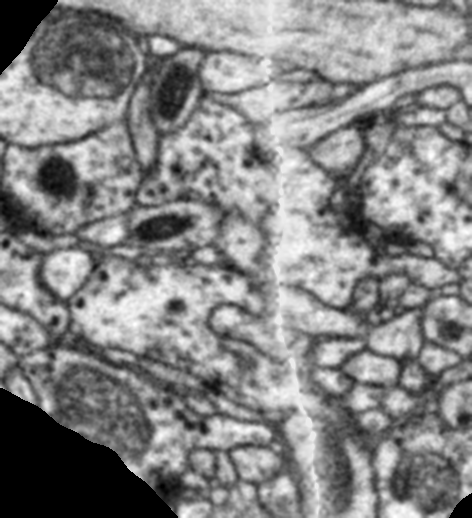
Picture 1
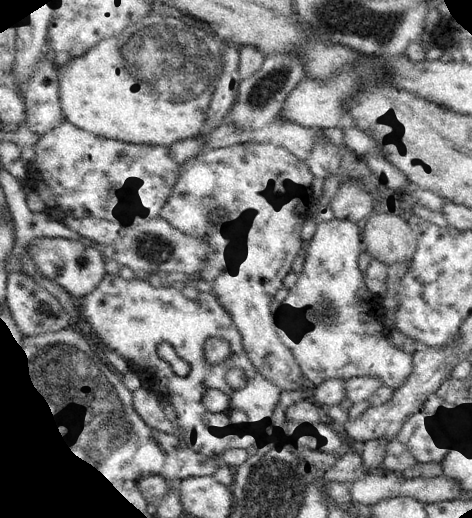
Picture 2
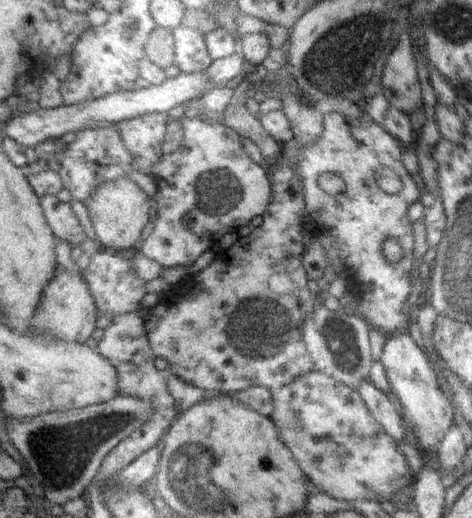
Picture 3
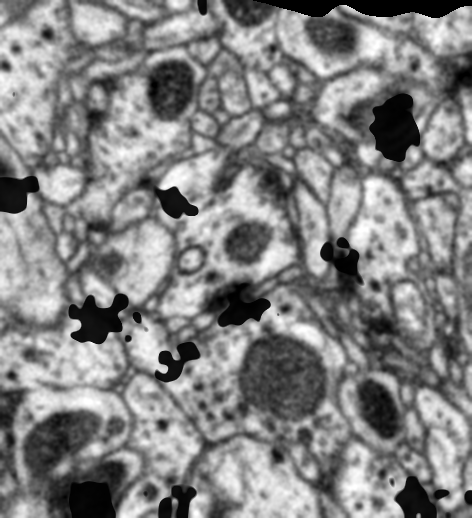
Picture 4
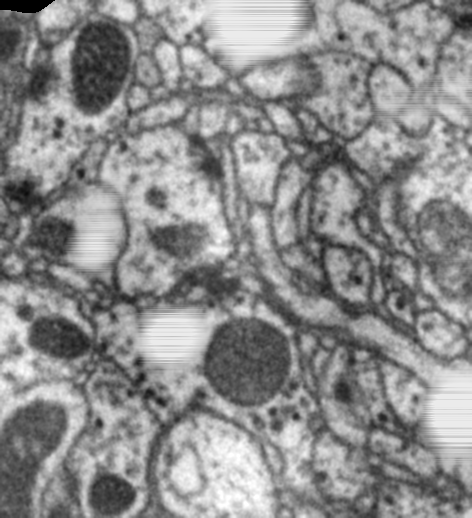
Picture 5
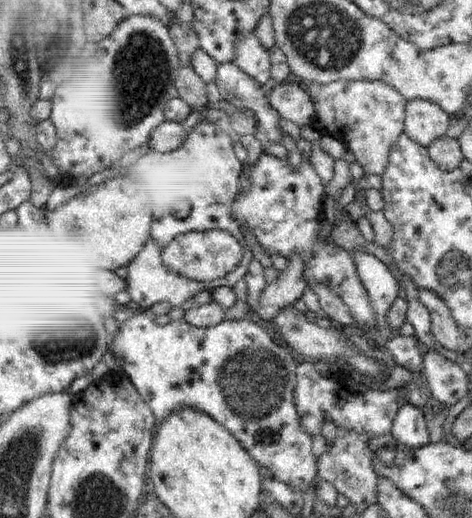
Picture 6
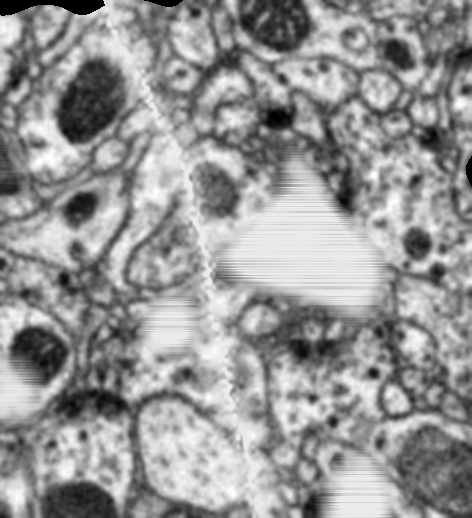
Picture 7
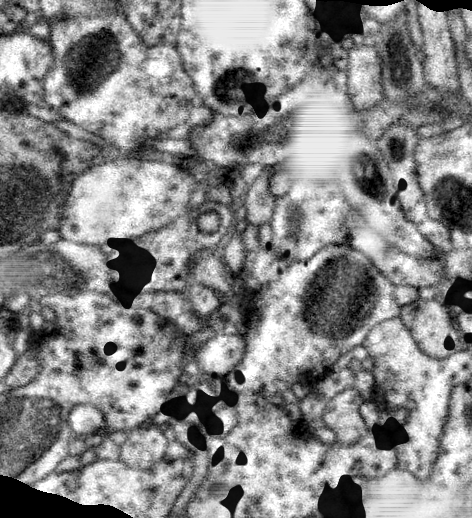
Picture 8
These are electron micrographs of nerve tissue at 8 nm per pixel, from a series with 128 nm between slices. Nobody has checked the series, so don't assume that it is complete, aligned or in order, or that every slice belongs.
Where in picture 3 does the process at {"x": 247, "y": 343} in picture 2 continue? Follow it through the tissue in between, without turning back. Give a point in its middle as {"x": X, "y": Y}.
{"x": 234, "y": 328}

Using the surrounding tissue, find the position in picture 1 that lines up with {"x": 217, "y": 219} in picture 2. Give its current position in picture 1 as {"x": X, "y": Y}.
{"x": 185, "y": 196}

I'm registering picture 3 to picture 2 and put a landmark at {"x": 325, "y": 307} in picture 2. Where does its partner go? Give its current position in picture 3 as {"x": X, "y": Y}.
{"x": 212, "y": 196}

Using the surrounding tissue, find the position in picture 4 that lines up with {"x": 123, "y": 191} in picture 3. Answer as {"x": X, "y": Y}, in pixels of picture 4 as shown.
{"x": 150, "y": 247}

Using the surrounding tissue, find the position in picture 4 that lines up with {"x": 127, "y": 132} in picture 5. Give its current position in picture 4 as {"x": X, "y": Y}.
{"x": 195, "y": 162}

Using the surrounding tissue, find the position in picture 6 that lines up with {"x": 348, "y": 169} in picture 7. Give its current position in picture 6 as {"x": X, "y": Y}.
{"x": 389, "y": 193}

